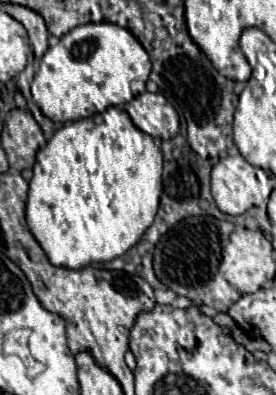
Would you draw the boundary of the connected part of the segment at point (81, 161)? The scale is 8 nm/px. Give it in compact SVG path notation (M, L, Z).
M110 106L102 114L66 122L36 154L34 176L29 181L26 220L28 228L54 266L84 268L94 262L108 262L126 254L154 222L163 193L164 158L160 147L142 134L124 110Z

